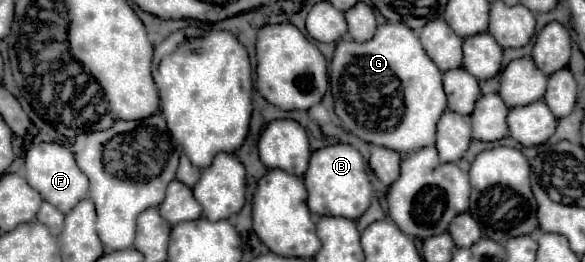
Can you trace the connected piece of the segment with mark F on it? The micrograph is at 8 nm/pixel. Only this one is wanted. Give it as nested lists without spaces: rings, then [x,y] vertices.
[[[34,144],[26,152],[26,180],[34,190],[40,190],[42,198],[68,214],[76,202],[88,196],[88,176],[76,166],[74,154],[60,144]]]

